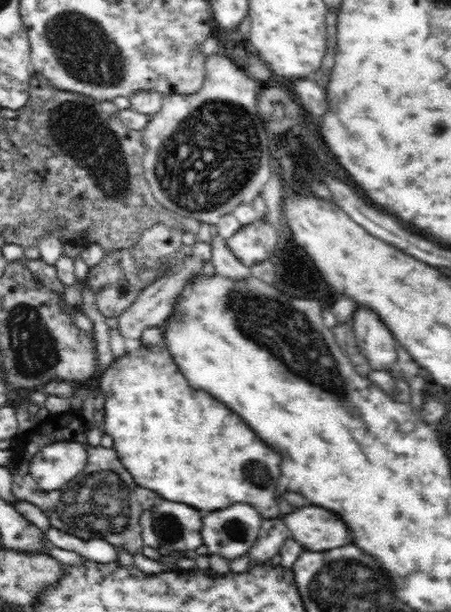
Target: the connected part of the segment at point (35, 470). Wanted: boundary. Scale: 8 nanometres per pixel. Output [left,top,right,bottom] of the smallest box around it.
[27,441,87,491]

